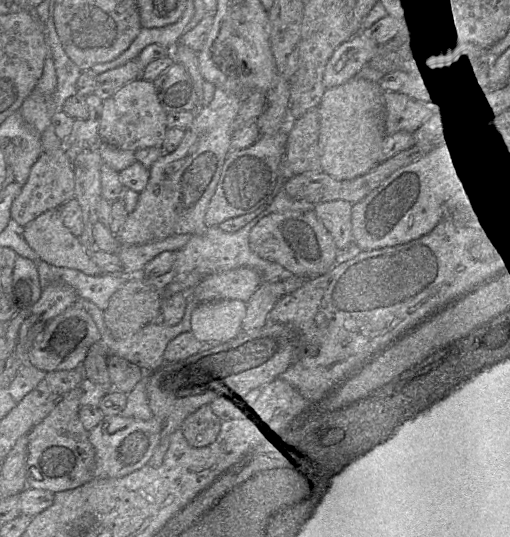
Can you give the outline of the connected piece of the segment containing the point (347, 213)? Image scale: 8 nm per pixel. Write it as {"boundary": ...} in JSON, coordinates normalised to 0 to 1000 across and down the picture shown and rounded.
{"boundary":[[[671,371],[618,380],[616,393],[622,404],[647,430],[665,466],[692,456],[692,382]]]}

